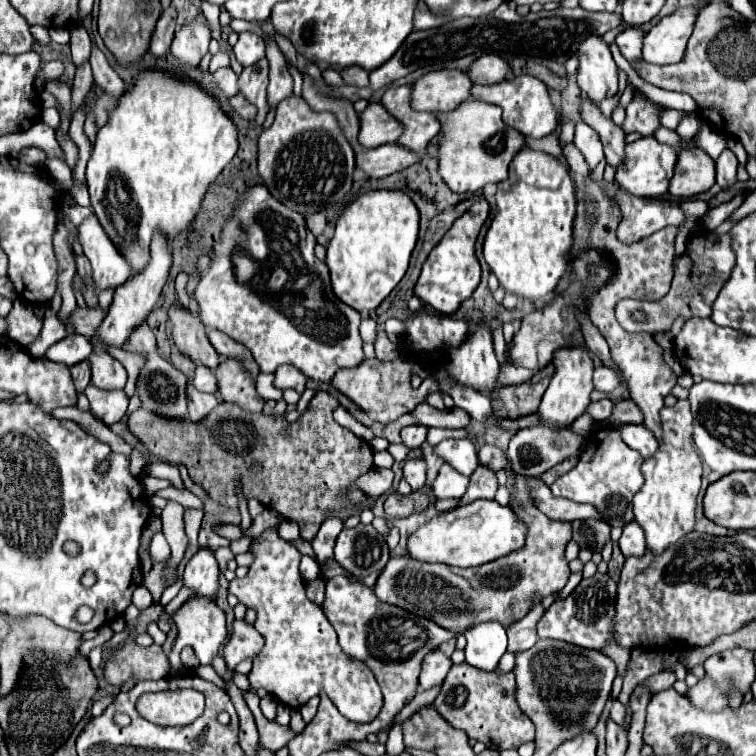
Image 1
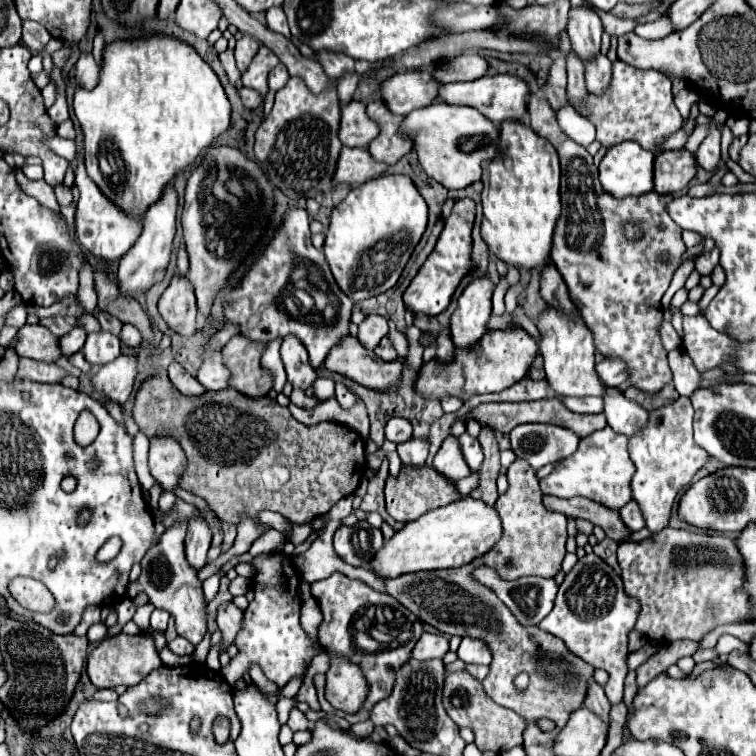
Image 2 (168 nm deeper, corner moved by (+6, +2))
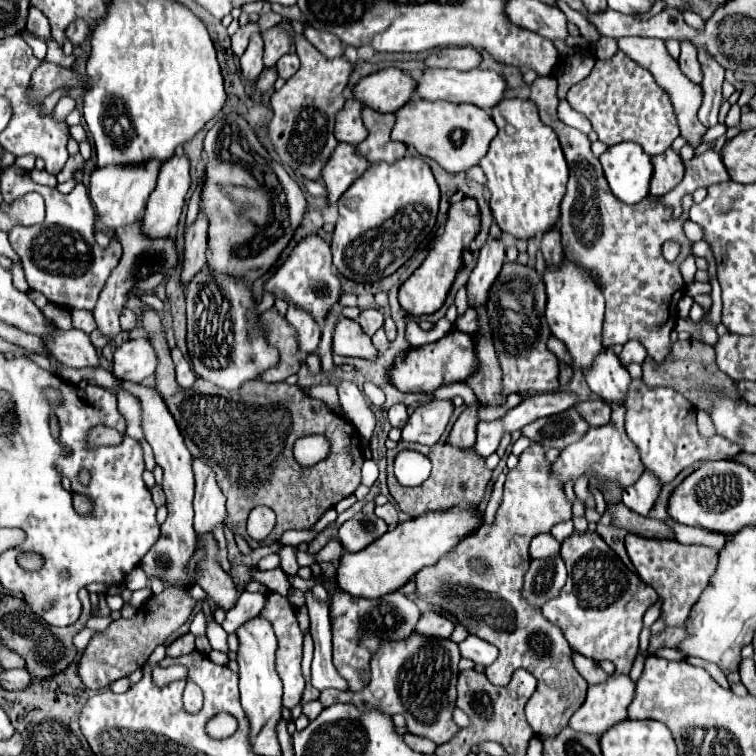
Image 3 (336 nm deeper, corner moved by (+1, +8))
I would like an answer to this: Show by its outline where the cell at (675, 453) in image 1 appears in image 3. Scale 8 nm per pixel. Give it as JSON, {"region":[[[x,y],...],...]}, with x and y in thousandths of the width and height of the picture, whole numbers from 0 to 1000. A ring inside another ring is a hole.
{"region":[[[835,503],[827,524],[827,569],[829,577],[843,587],[848,611],[856,622],[861,622],[874,640],[888,638],[901,622],[911,619],[917,611],[938,603],[970,603],[980,598],[975,587],[967,587],[964,582],[956,579],[940,579],[933,582],[922,571],[922,558],[919,558],[919,540],[914,540],[914,532],[906,529],[898,519],[890,513],[856,513],[851,503]]]}

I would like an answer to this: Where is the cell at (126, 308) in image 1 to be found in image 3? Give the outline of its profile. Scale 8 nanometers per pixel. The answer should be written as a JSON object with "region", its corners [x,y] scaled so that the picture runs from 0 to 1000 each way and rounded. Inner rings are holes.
{"region":[[[231,204],[221,217],[213,217],[208,246],[194,265],[189,286],[189,304],[197,312],[218,315],[231,310],[250,246],[250,209],[245,204]]]}

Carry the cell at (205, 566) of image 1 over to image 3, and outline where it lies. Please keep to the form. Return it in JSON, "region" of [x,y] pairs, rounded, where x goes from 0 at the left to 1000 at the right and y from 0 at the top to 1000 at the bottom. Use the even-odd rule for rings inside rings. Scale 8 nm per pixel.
{"region":[[[255,606],[255,627],[258,627],[258,704],[274,706],[282,704],[287,693],[295,693],[298,683],[298,656],[287,643],[284,624],[269,614],[269,608]]]}

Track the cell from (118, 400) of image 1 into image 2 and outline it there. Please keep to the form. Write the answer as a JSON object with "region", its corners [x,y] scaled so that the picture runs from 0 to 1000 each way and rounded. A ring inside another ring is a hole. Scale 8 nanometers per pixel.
{"region":[[[159,471],[151,479],[135,484],[124,500],[122,513],[140,529],[151,534],[164,534],[175,519],[177,503],[183,497],[183,481],[177,474]]]}

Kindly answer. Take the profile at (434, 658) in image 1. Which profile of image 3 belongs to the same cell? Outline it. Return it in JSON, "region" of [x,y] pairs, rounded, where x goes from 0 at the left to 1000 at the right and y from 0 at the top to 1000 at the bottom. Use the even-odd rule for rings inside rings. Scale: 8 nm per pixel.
{"region":[[[575,807],[560,810],[554,817],[554,825],[552,825],[552,836],[565,839],[565,841],[581,841],[581,844],[594,844],[599,831],[602,831],[602,825],[591,815],[586,815]]]}

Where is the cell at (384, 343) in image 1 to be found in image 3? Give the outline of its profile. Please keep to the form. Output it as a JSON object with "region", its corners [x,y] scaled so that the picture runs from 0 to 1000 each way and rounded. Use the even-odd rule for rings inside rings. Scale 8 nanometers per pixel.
{"region":[[[488,407],[488,410],[480,410],[475,415],[472,426],[478,429],[478,434],[480,434],[480,439],[485,444],[493,444],[507,431],[507,415],[501,410],[496,410],[496,407]]]}

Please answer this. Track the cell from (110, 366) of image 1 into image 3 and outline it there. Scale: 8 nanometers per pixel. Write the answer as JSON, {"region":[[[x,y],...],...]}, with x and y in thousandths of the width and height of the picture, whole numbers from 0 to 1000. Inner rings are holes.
{"region":[[[184,291],[184,296],[173,296],[173,302],[163,302],[163,307],[157,307],[155,317],[163,323],[163,339],[160,339],[155,354],[147,360],[142,378],[136,381],[136,386],[128,397],[128,405],[123,410],[131,437],[147,447],[155,447],[155,442],[160,439],[157,413],[165,407],[171,386],[173,384],[194,384],[194,386],[205,384],[224,362],[231,360],[231,352],[237,347],[231,317],[229,315],[200,317],[200,312],[189,312],[187,291]]]}

